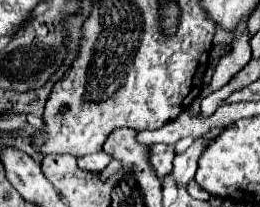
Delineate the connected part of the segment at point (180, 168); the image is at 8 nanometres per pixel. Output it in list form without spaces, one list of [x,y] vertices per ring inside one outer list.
[[[214,127],[212,131],[208,131],[208,133],[204,133],[202,137],[198,137],[184,153],[176,155],[176,159],[174,159],[174,171],[170,173],[170,177],[172,177],[178,185],[186,185],[186,183],[190,183],[190,181],[194,179],[194,173],[196,173],[200,155],[204,153],[206,145],[208,145],[212,139],[216,139],[222,131],[224,131],[224,127]]]

